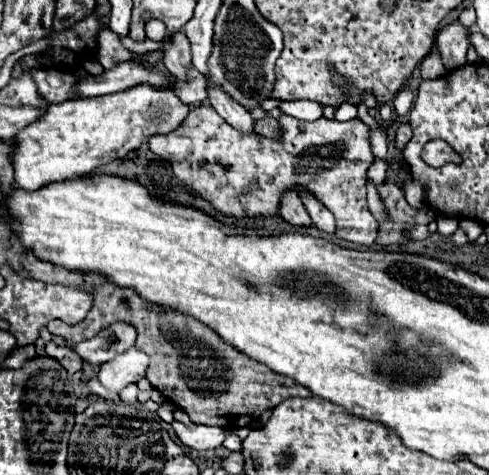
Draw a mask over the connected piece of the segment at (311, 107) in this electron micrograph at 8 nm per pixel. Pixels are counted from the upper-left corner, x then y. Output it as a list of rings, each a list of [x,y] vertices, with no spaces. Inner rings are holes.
[[[292,100],[292,102],[280,102],[278,108],[298,120],[306,120],[306,122],[314,122],[318,118],[322,118],[322,106],[310,100]]]

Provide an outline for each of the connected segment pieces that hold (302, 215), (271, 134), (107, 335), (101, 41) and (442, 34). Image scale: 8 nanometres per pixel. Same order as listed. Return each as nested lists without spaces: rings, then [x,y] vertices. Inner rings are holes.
[[[286,192],[280,204],[280,216],[284,218],[284,222],[292,224],[292,226],[312,226],[312,220],[300,200],[300,196],[296,192]]]
[[[266,117],[254,122],[255,132],[268,138],[278,138],[280,135],[278,128],[278,121],[272,117]]]
[[[112,322],[108,328],[102,328],[92,340],[84,340],[74,346],[84,362],[100,366],[118,354],[132,348],[136,342],[136,330],[128,322]]]
[[[102,28],[98,34],[98,62],[108,70],[120,60],[136,60],[136,56],[122,46],[118,34],[108,28]]]
[[[460,22],[444,26],[436,37],[442,62],[447,68],[458,68],[467,63],[467,52],[470,48],[470,30]]]

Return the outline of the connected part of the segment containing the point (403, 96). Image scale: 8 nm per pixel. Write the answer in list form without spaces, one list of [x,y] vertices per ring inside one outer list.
[[[408,86],[398,92],[398,96],[396,96],[396,100],[394,100],[394,106],[398,108],[398,114],[400,114],[400,116],[408,114],[408,110],[410,110],[410,106],[412,106],[412,100],[414,100],[414,92],[412,92]]]

